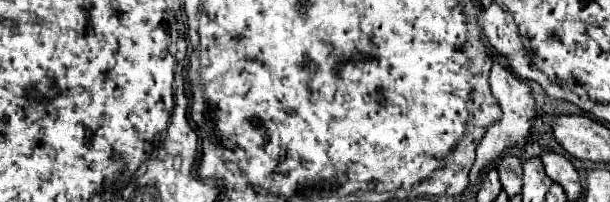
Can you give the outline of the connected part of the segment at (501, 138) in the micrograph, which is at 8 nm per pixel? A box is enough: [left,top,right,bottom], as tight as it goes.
[470,62,536,184]

